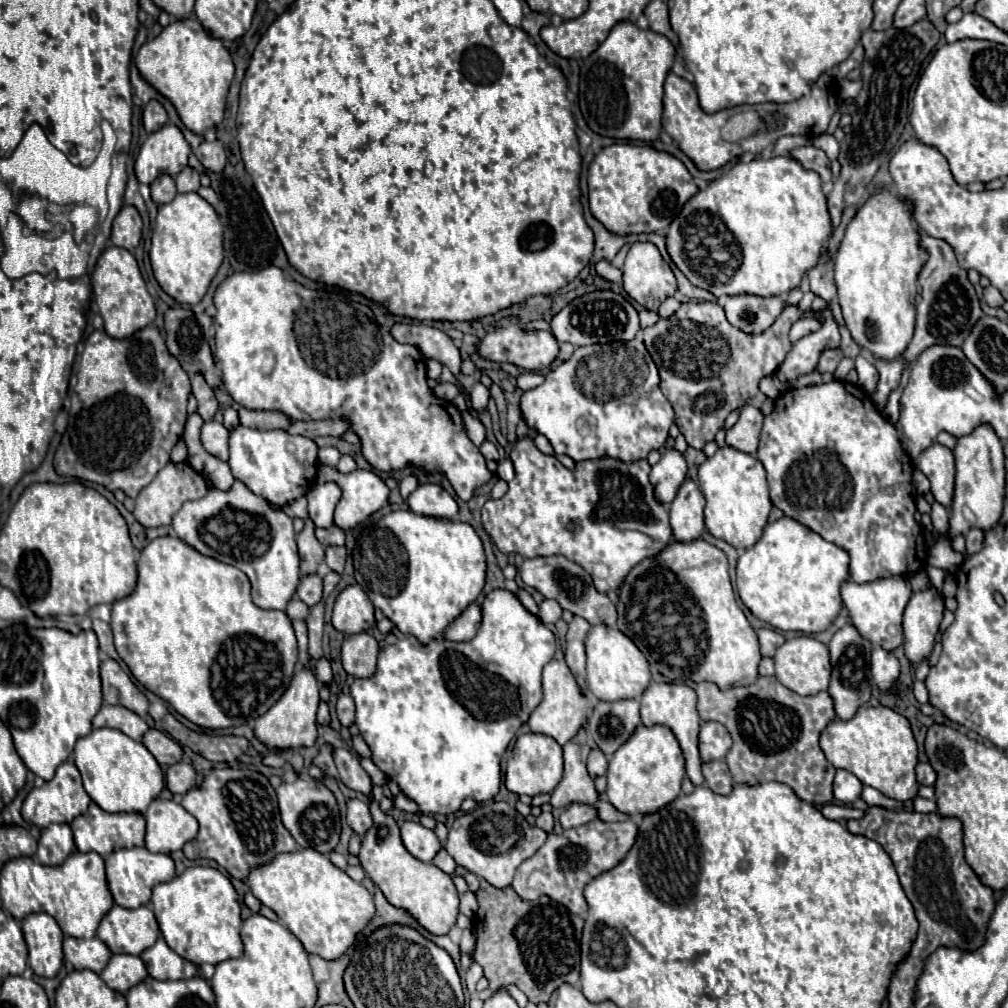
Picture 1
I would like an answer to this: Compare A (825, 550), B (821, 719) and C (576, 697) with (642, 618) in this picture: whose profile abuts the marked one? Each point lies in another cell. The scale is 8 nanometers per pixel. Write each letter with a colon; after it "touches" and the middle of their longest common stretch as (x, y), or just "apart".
A: touches (735, 591)
B: touches (728, 688)
C: apart

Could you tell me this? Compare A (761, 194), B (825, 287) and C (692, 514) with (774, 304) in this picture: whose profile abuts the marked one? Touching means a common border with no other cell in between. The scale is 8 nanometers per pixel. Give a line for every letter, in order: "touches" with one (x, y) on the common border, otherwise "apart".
A: touches (756, 295)
B: apart
C: apart

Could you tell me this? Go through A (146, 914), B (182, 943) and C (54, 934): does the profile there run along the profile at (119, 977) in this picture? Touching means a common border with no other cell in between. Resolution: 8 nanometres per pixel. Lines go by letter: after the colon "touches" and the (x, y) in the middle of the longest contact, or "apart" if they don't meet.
A: touches (126, 953)
B: apart
C: apart

